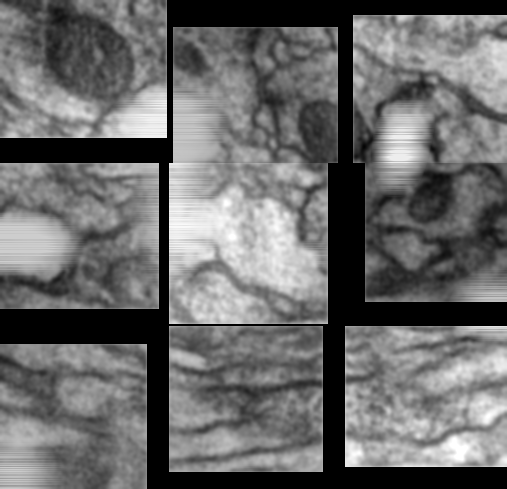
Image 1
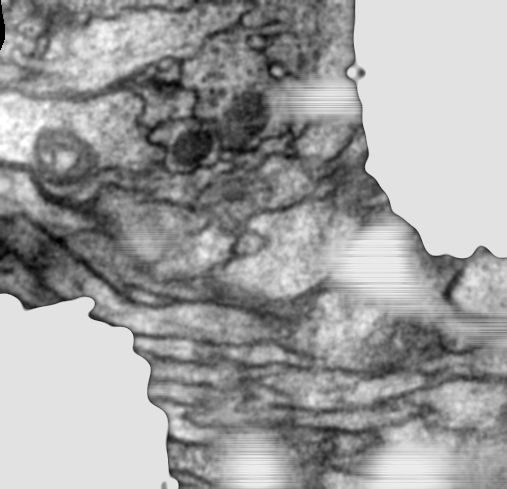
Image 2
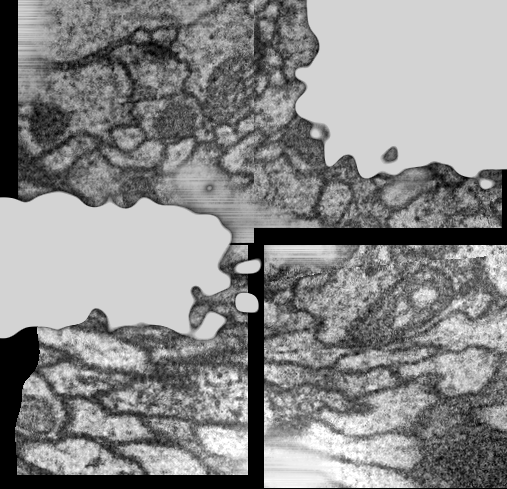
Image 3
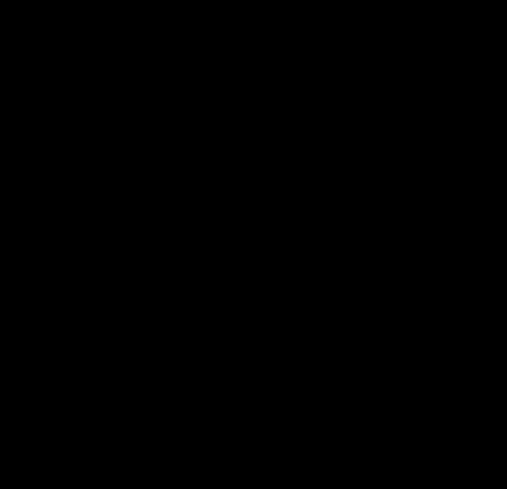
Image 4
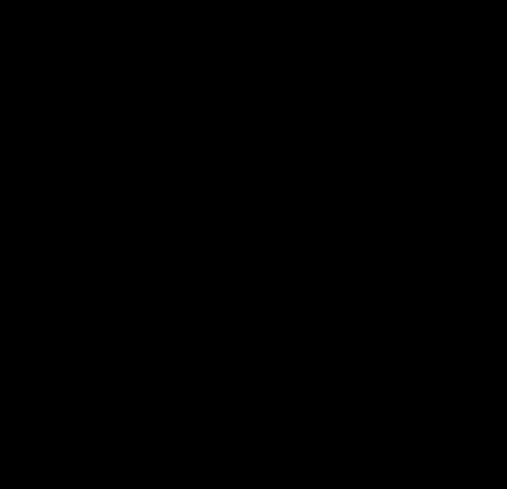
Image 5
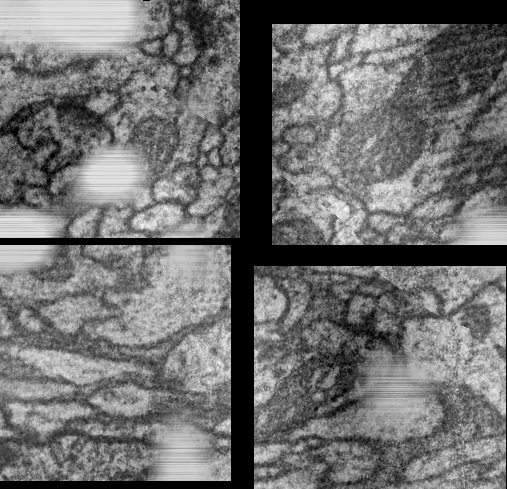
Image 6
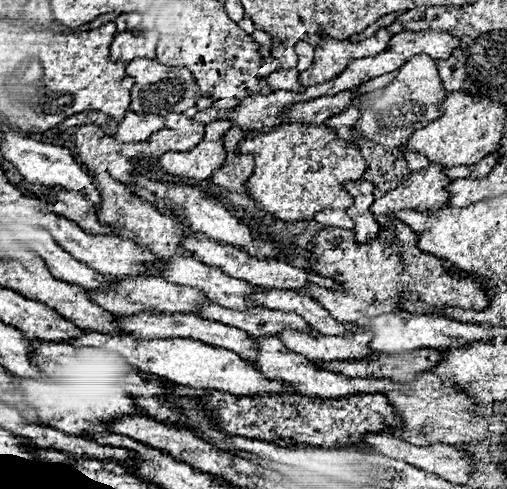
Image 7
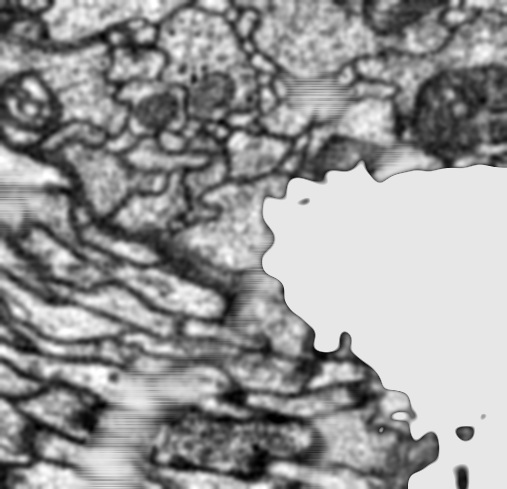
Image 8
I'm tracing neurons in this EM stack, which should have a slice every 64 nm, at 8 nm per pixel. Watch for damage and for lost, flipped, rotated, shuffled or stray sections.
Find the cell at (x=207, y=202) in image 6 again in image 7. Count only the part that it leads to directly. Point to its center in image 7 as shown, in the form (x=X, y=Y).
(x=332, y=56)

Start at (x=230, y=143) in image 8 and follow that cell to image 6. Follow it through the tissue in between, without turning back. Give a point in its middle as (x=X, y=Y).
(x=162, y=217)

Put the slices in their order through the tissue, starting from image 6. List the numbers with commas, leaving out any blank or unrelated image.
6, 1, 3, 2, 8, 7

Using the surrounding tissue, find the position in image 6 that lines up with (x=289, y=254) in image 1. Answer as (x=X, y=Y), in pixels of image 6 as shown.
(x=157, y=298)

